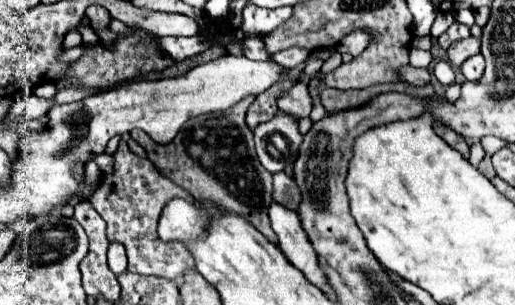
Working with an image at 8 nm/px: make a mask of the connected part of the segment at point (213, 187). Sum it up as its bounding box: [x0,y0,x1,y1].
[130,97,278,243]

